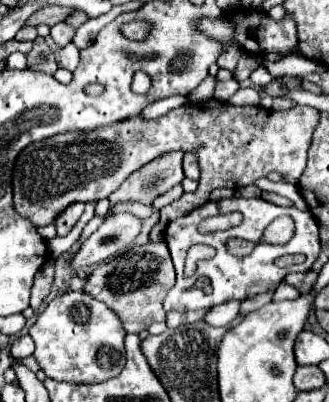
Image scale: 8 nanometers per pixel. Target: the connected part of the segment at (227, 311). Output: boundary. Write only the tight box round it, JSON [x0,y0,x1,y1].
[204,302,240,326]

